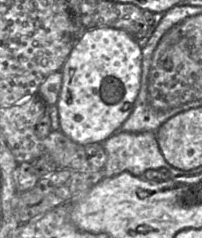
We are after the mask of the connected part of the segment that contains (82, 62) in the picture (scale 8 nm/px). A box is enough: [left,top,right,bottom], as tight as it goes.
[56,27,142,144]

